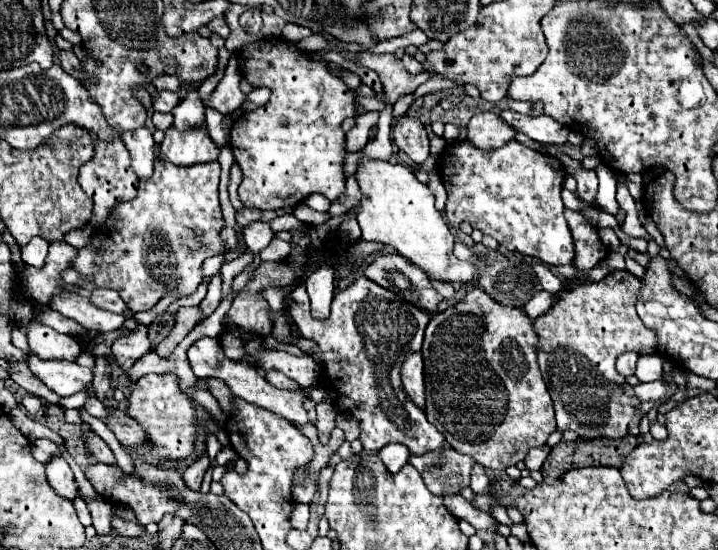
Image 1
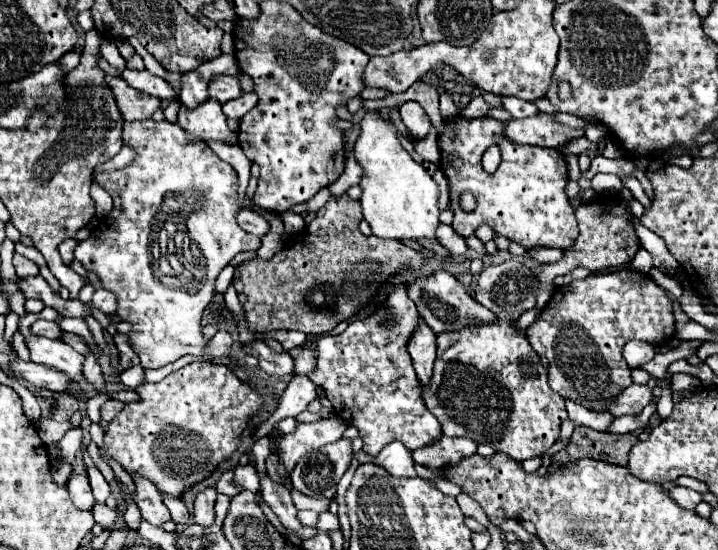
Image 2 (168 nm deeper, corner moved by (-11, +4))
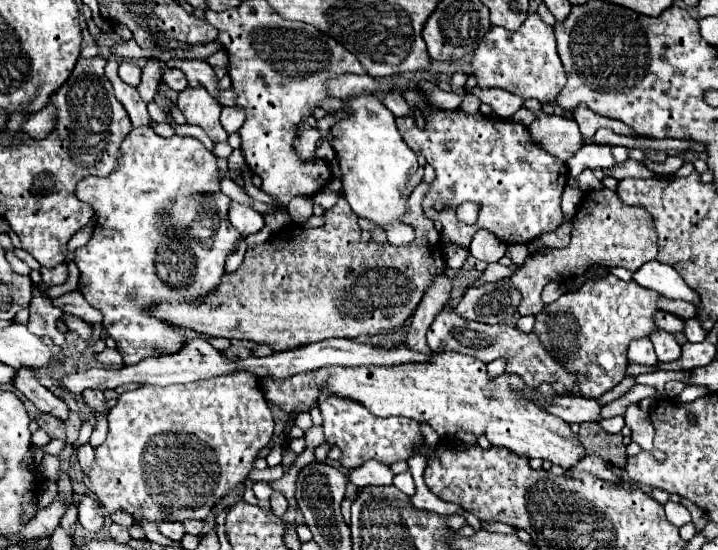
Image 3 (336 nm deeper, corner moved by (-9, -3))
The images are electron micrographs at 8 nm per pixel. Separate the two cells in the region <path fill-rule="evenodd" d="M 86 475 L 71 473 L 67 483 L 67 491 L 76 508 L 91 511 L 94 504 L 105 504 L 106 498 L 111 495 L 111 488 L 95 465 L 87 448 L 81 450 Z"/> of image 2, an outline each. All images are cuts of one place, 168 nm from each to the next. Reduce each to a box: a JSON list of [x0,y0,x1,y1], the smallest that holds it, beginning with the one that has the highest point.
[[81,448,111,504],[67,472,97,511]]

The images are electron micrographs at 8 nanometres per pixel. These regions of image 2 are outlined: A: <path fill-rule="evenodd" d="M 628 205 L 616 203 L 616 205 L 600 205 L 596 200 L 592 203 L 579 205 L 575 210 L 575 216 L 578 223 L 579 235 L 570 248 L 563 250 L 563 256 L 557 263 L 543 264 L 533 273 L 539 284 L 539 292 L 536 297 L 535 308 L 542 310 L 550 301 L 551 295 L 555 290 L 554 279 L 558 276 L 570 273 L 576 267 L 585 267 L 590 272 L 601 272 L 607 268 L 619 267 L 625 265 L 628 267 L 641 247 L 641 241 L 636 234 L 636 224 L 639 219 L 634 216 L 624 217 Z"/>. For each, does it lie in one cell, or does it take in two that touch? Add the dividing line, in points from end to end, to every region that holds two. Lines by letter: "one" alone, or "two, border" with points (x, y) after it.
A: one

